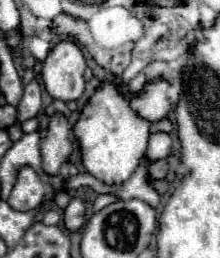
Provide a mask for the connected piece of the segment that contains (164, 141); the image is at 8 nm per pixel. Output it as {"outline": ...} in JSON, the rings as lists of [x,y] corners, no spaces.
{"outline":[[[166,132],[152,134],[152,136],[150,136],[150,142],[148,142],[148,150],[146,150],[148,160],[168,158],[168,154],[170,154],[170,146],[172,146],[172,138],[170,138],[170,134],[166,134]]]}

